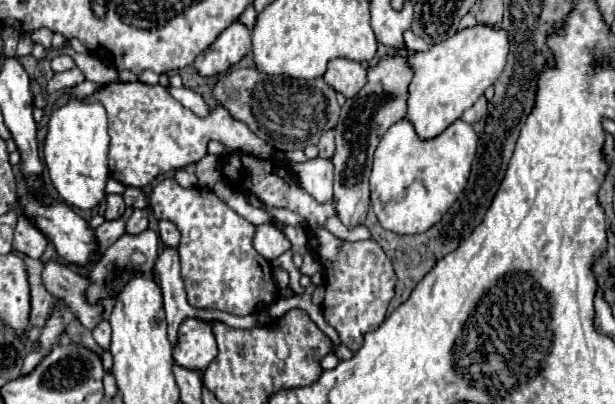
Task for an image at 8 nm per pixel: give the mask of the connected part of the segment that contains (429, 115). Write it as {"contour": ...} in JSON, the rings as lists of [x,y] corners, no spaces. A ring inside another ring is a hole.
{"contour":[[[474,26],[456,32],[452,38],[432,46],[426,52],[410,54],[408,66],[412,68],[414,76],[408,86],[406,118],[414,124],[418,138],[436,138],[484,94],[484,90],[502,74],[508,48],[508,32],[490,26]]]}

